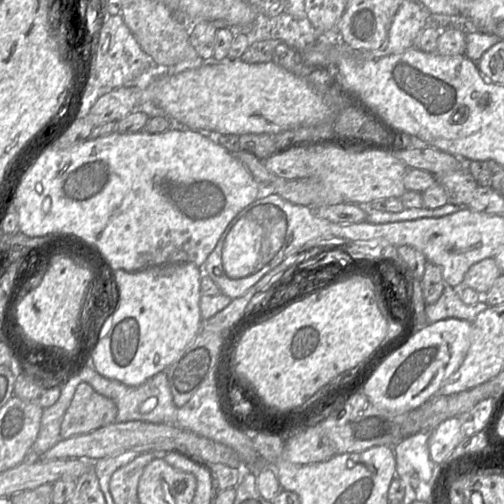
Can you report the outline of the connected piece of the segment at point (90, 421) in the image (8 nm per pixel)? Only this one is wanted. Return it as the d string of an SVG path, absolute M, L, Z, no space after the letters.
M80 383L66 410L61 427L61 439L85 434L113 423L117 406L113 400L96 392L88 383Z

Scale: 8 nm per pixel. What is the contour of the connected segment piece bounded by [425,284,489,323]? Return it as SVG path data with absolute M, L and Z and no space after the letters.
M446 284L441 297L433 304L426 305L428 323L448 318L456 318L472 323L477 315L489 306L481 300L474 305L465 304L458 295L458 289Z

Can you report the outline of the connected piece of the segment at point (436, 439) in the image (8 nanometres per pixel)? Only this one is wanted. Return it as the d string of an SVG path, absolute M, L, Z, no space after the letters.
M451 417L440 423L429 433L428 449L431 460L438 467L450 462L452 451L464 439L462 426L458 417Z

